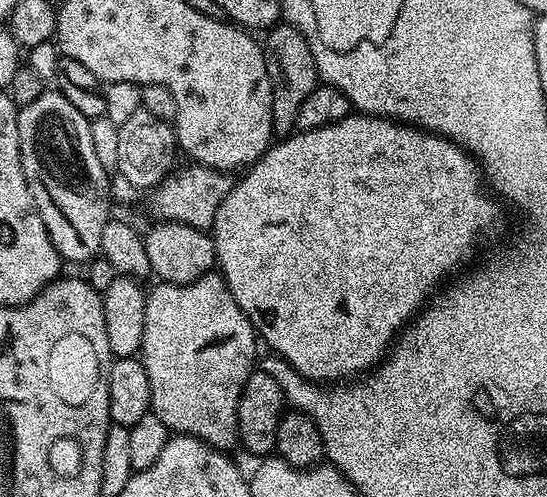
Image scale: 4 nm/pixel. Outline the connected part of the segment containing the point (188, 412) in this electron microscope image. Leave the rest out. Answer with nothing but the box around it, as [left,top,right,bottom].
[138,271,258,450]

